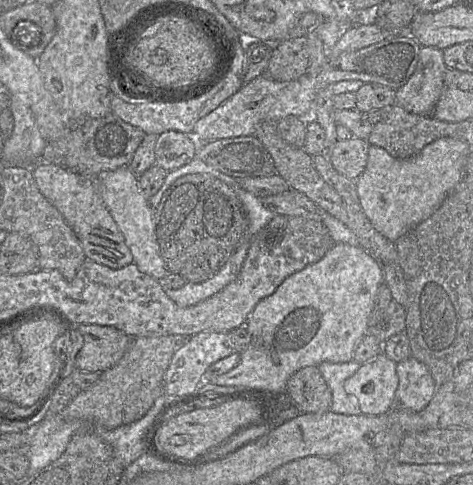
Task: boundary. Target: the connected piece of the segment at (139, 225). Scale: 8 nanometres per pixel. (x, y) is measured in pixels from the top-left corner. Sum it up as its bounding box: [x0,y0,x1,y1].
[94,134,169,280]

